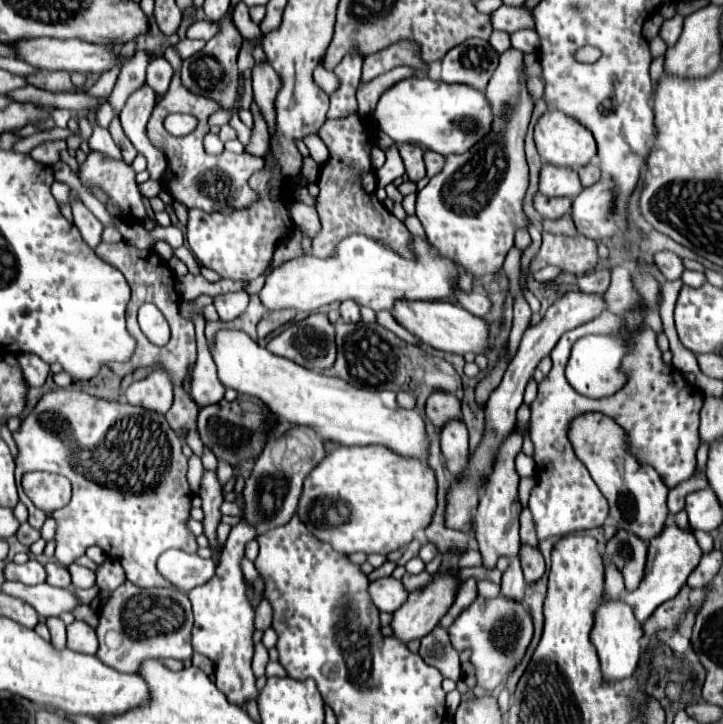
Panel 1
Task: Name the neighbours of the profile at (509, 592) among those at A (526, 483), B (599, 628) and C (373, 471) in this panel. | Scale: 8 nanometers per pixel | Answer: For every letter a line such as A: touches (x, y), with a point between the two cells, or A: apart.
A: apart
B: apart
C: apart

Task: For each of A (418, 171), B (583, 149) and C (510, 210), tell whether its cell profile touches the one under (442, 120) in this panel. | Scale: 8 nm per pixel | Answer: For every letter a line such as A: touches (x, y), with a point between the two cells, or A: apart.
A: touches (412, 144)
B: apart
C: touches (484, 135)

